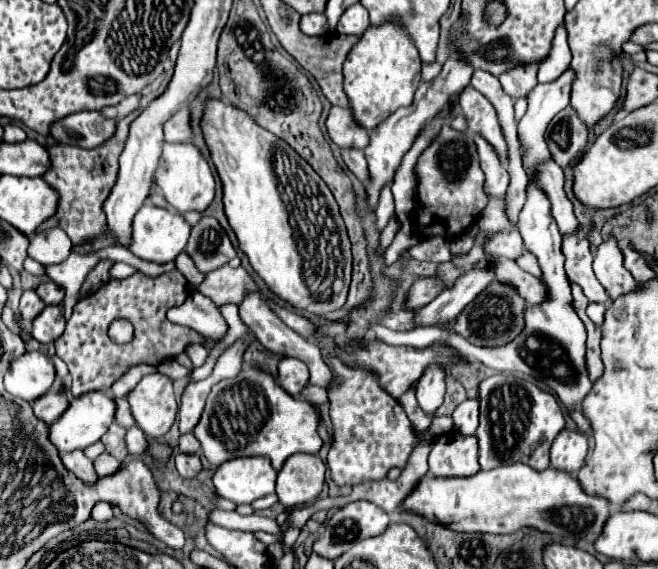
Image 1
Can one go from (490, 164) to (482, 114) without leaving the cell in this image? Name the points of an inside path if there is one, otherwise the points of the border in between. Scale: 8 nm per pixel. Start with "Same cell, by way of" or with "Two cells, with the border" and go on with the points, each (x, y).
Two cells, with the border (474, 134), (482, 135), (487, 139), (495, 147), (496, 154), (499, 155), (501, 163), (506, 166)

